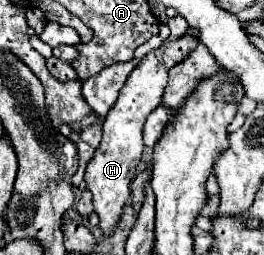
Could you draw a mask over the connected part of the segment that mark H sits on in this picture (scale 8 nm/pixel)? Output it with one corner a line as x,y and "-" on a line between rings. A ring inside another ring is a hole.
188,27
180,39
176,39
176,41
166,39
158,49
144,55
140,59
140,63
128,75
124,87
120,89
118,101
114,103
114,107
108,111
108,115
104,119
102,141
94,153
94,157
88,161
86,175
84,175
84,181
94,197
92,199
94,211
100,217
100,229
104,233
110,233
116,229
116,223
130,197
130,183
134,181
136,167
138,167
138,161
144,151
142,125
144,125
146,117
162,103
162,93
168,83
168,71
174,65
178,65
180,61
184,61
190,55
190,51
196,49
196,45
198,45
198,31
194,27

